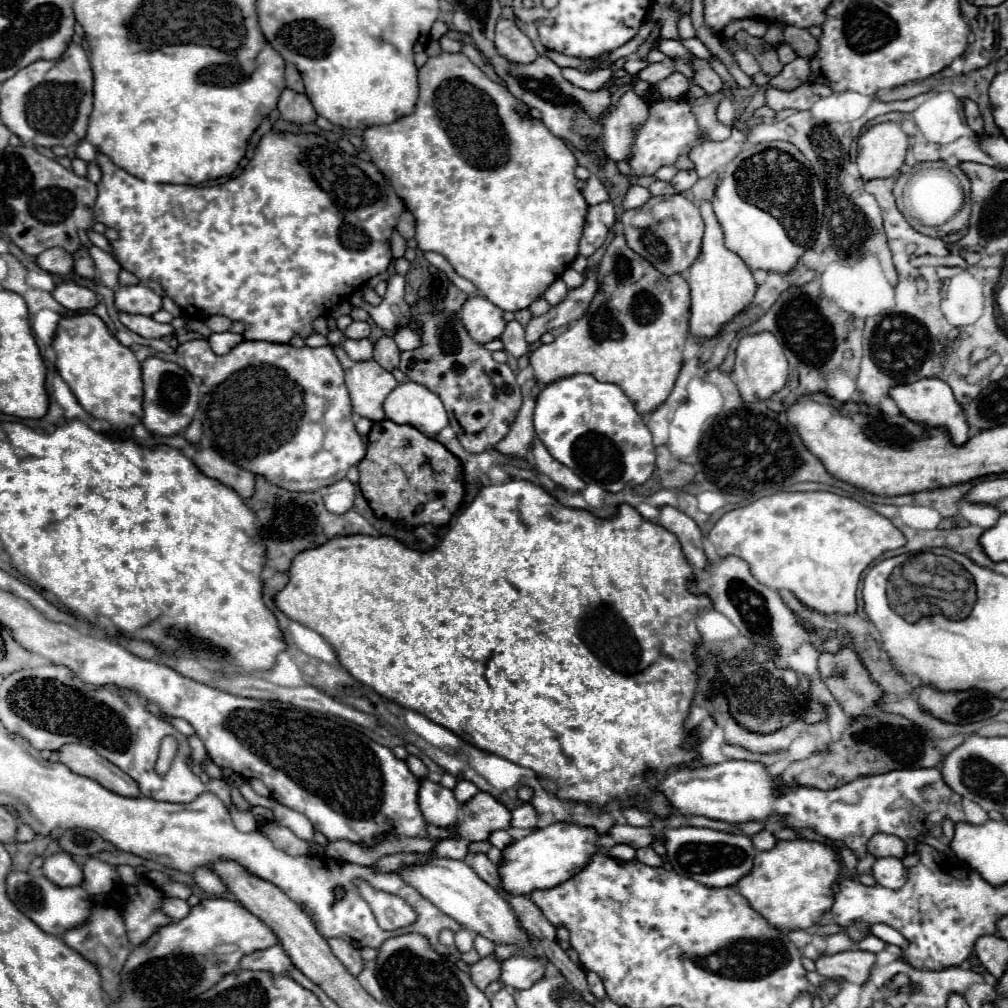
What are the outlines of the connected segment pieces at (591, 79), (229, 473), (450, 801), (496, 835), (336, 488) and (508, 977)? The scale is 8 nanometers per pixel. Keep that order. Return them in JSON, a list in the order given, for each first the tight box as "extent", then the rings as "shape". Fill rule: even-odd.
[{"extent":[562,68,627,91],"shape":[[[562,68],[562,75],[566,80],[577,87],[588,91],[599,90],[611,77],[624,77],[627,72],[624,68],[613,70],[611,68],[599,69],[593,73],[580,72],[574,68]]]},{"extent":[194,448,254,498],"shape":[[[200,448],[194,454],[194,464],[210,478],[216,478],[224,482],[226,486],[232,486],[242,498],[252,496],[252,486],[254,486],[254,474],[244,470],[242,466],[226,460],[220,452],[214,448]]]},{"extent":[418,778,460,828],"shape":[[[422,778],[418,788],[418,804],[426,822],[442,828],[456,824],[460,804],[456,802],[452,790],[444,788],[442,784]]]},{"extent":[488,830,514,850],"shape":[[[498,830],[498,832],[492,832],[490,834],[490,838],[488,838],[496,848],[500,848],[500,850],[504,850],[506,846],[510,846],[514,840],[510,838],[510,834],[508,832],[504,832],[504,830]]]},{"extent":[322,480,354,514],"shape":[[[340,480],[322,490],[322,500],[332,510],[332,514],[344,514],[354,502],[354,484],[350,480]]]},{"extent":[500,954,548,988],"shape":[[[516,954],[512,958],[508,958],[506,962],[502,962],[502,976],[500,980],[506,986],[512,988],[530,988],[534,986],[548,968],[548,958],[546,956],[524,956],[524,954]]]}]

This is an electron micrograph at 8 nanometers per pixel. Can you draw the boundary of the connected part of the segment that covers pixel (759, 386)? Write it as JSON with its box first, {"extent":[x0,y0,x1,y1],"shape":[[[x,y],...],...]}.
{"extent":[730,332,788,402],"shape":[[[772,332],[742,336],[736,348],[736,364],[730,376],[736,382],[744,402],[766,400],[772,394],[776,394],[786,384],[786,378],[788,378],[788,360],[784,356],[784,348],[778,342],[778,338]]]}

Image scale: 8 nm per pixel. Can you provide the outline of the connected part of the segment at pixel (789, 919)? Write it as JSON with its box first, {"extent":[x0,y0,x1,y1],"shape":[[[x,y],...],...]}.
{"extent":[736,840,840,930],"shape":[[[778,840],[772,850],[756,854],[752,874],[742,878],[736,888],[748,898],[750,906],[780,930],[806,930],[820,920],[834,904],[832,886],[840,876],[840,856],[822,842]]]}

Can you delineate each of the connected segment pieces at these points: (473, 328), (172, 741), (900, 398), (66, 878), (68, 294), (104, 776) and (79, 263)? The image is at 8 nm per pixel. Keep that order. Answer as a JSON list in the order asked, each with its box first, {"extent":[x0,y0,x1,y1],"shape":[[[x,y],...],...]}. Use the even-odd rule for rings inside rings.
[{"extent":[460,296,506,344],"shape":[[[470,296],[460,310],[464,328],[480,344],[486,344],[502,336],[506,328],[506,320],[502,318],[502,314],[504,312],[484,296]]]},{"extent":[158,736,178,768],"shape":[[[168,736],[168,738],[162,742],[162,750],[160,750],[158,760],[164,760],[164,766],[166,766],[166,768],[170,768],[172,758],[176,756],[176,746],[178,746],[178,742],[176,742],[176,738],[172,738],[172,736]]]},{"extent":[890,378,968,442],"shape":[[[922,378],[912,384],[898,384],[890,388],[890,396],[898,404],[900,412],[914,422],[928,422],[928,426],[948,426],[952,434],[952,442],[966,442],[968,440],[968,422],[964,418],[962,406],[956,402],[952,388],[940,378]]]},{"extent":[42,852,84,886],"shape":[[[56,852],[44,860],[42,872],[46,878],[56,882],[58,886],[80,886],[84,880],[82,868],[76,860],[66,852]]]},{"extent":[52,282,98,312],"shape":[[[62,282],[56,286],[56,290],[52,292],[52,296],[68,310],[72,312],[80,312],[80,310],[90,310],[96,306],[98,302],[98,296],[94,290],[86,288],[86,286],[80,286],[76,282]]]},{"extent":[58,744,140,798],"shape":[[[64,744],[62,748],[58,748],[58,758],[72,772],[80,776],[88,776],[120,796],[130,796],[130,798],[140,796],[136,782],[132,782],[128,774],[124,774],[122,770],[116,770],[116,766],[112,766],[110,762],[104,762],[104,758],[100,758],[100,754],[96,754],[88,746]]]},{"extent":[74,248,94,278],"shape":[[[80,248],[74,252],[74,270],[84,276],[84,278],[94,278],[94,260],[92,256],[88,254],[88,248]]]}]

